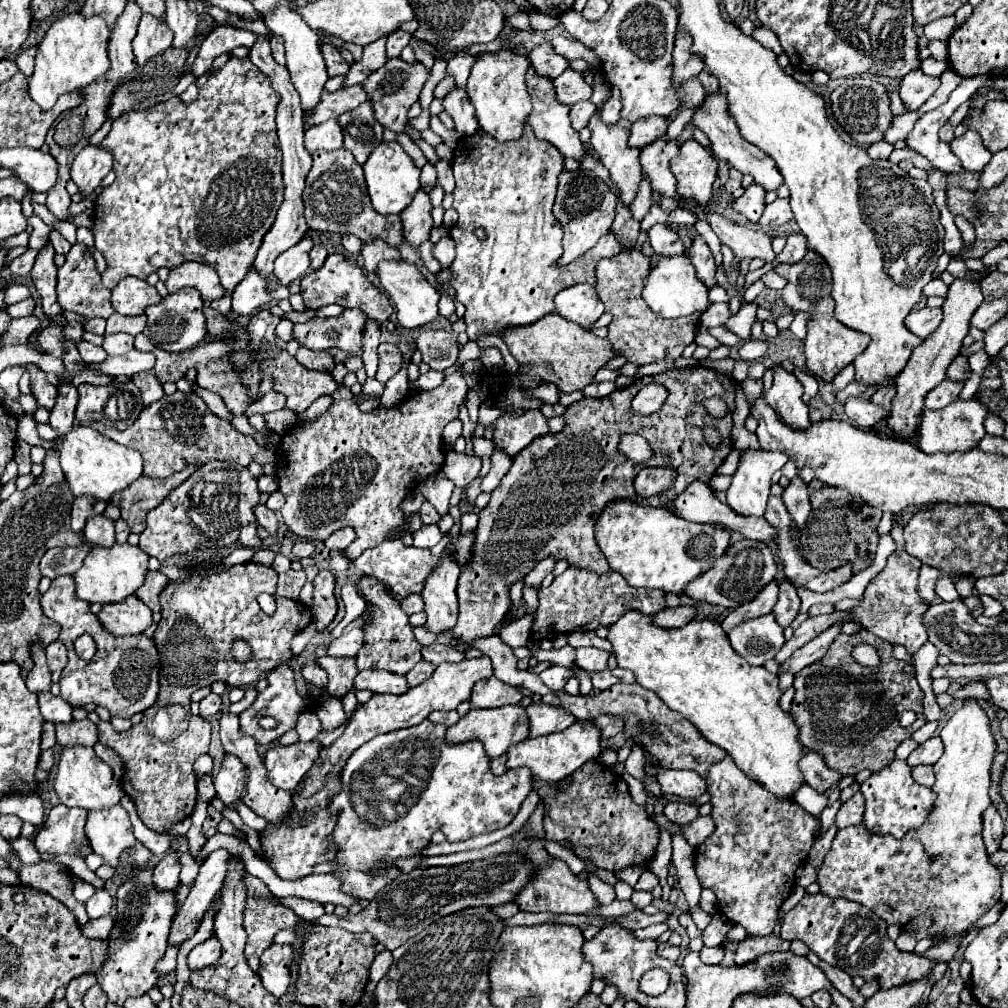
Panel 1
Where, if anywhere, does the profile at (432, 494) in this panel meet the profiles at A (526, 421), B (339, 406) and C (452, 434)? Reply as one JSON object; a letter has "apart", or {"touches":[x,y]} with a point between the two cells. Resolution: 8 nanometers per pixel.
{"A":"apart","B":{"touches":[428,477]},"C":"apart"}

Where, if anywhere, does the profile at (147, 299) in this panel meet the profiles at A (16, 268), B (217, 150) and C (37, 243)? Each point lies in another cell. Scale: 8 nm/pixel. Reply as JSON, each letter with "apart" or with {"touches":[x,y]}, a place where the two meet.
{"A":"apart","B":{"touches":[127,276]},"C":"apart"}

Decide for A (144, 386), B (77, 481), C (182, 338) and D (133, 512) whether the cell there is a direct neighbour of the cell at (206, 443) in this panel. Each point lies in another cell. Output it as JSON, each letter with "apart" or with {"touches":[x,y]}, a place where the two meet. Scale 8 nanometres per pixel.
{"A":{"touches":[155,401]},"B":{"touches":[118,443]},"C":"apart","D":{"touches":[170,475]}}

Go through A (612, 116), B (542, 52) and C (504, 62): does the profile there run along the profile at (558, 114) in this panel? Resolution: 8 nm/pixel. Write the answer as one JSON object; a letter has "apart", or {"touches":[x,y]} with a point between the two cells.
{"A":"apart","B":{"touches":[538,73]},"C":{"touches":[528,94]}}

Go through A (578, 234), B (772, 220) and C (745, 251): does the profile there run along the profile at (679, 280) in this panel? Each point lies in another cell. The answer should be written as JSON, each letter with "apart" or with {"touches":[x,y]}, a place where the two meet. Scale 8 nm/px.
{"A":"apart","B":"apart","C":"apart"}

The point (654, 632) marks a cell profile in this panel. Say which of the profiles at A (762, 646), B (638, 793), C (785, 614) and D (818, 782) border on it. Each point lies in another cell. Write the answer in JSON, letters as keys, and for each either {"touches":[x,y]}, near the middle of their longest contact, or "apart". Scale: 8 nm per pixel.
{"A":{"touches":[739,653]},"B":"apart","C":"apart","D":{"touches":[798,766]}}

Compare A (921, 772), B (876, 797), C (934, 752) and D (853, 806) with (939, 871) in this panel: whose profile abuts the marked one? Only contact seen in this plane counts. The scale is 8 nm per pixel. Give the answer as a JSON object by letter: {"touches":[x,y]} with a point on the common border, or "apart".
{"A":{"touches":[934,775]},"B":{"touches":[910,829]},"C":{"touches":[943,750]},"D":{"touches":[849,826]}}

